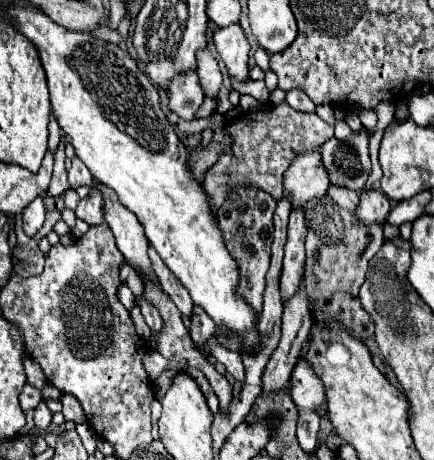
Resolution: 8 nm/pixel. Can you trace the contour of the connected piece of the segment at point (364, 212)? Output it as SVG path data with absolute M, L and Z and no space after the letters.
M380 191L360 193L360 205L356 209L356 217L360 219L360 223L384 225L388 213L390 213L390 203L384 197L384 193L380 193Z

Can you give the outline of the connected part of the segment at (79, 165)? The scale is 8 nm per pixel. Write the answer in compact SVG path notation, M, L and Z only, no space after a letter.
M74 155L72 159L72 167L68 171L68 183L72 189L80 187L80 185L88 185L88 187L94 187L94 177L92 173L88 171L88 167L80 161L78 155Z

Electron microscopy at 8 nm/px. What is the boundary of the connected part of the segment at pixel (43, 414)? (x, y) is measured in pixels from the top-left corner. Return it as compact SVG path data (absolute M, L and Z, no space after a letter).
M42 399L38 403L38 407L34 409L34 421L36 421L36 427L40 427L40 429L46 429L52 423L52 411L48 409L46 399Z

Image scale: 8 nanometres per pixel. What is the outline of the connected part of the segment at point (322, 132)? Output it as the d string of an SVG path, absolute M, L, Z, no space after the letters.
M280 103L266 111L254 109L246 115L244 123L242 119L230 121L226 125L226 131L232 139L230 153L226 151L220 153L218 161L214 163L214 169L210 169L204 179L204 189L206 193L210 193L214 211L228 197L234 183L240 185L250 183L250 187L258 187L270 193L276 201L280 201L284 171L292 165L296 155L316 151L322 143L326 143L334 135L334 127L324 123L316 113L300 113L288 107L286 103Z

